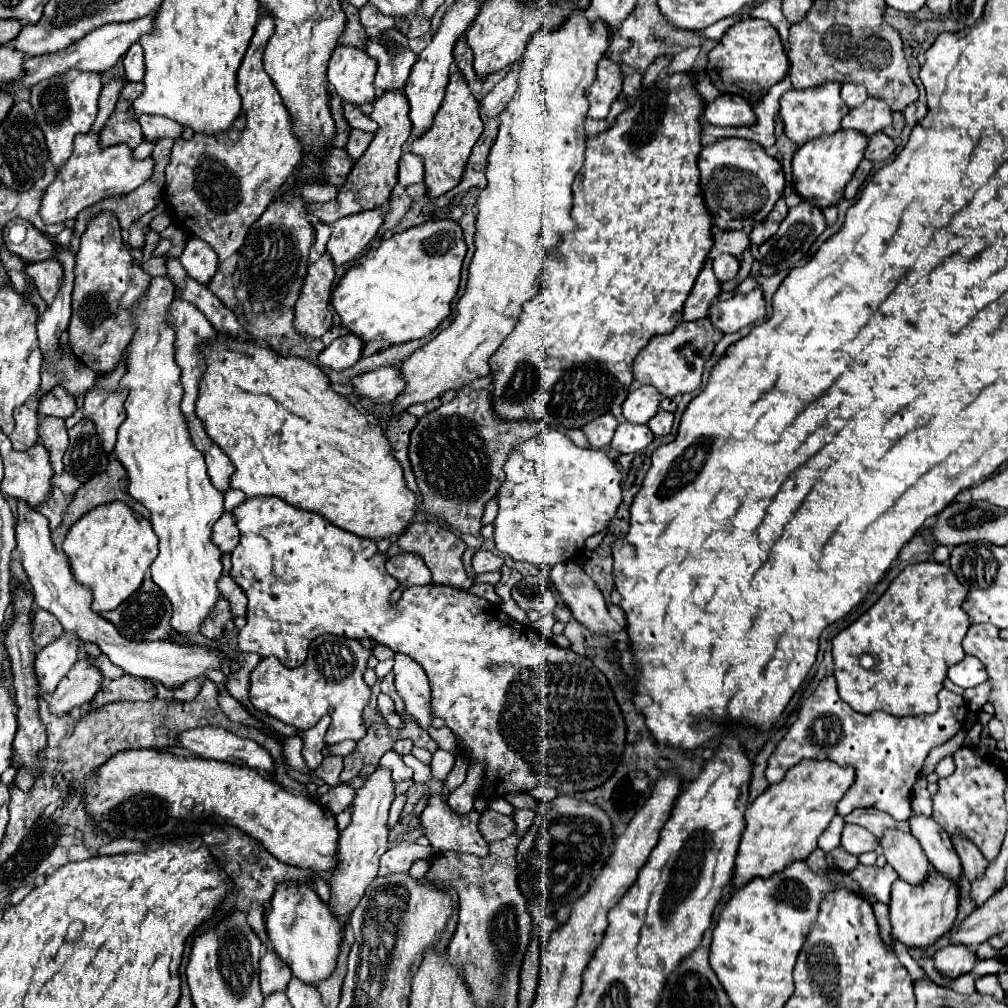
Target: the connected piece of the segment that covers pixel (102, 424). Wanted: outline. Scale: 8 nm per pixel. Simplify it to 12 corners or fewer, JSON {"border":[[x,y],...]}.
{"border":[[90,390],[84,418],[96,424],[106,454],[126,420],[124,392]]}

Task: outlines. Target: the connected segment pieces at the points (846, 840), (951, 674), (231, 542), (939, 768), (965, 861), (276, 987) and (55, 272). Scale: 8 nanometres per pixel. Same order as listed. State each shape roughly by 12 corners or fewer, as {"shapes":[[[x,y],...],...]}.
{"shapes":[[[844,826],[840,846],[854,856],[874,852],[878,838],[862,826]],[[966,656],[948,670],[960,688],[986,682],[988,672],[976,656]],[[224,512],[212,528],[212,542],[222,554],[238,544],[236,520]],[[953,755],[943,758],[934,773],[939,779],[955,770]],[[952,836],[970,882],[982,878],[988,860],[968,838]],[[278,954],[260,958],[264,996],[284,992],[292,972]],[[54,258],[26,264],[38,294],[50,304],[64,278]]]}

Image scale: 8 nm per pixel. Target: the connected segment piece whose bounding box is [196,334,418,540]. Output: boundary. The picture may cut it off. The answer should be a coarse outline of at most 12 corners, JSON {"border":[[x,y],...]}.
{"border":[[220,336],[196,416],[232,488],[372,540],[418,498],[376,416]]}

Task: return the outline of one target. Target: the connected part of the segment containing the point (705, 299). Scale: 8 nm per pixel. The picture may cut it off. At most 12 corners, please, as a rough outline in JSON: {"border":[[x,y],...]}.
{"border":[[708,258],[690,296],[682,320],[708,316],[710,302],[720,294]]}

